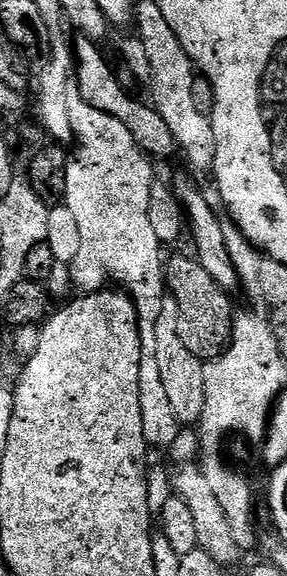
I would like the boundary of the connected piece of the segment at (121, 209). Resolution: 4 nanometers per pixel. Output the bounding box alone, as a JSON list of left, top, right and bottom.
[64,90,199,462]

